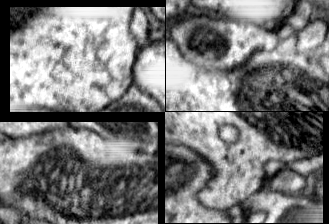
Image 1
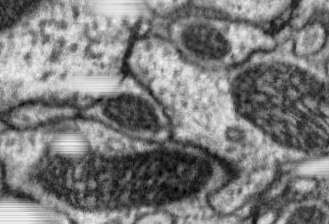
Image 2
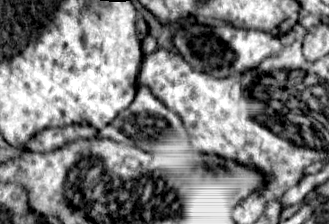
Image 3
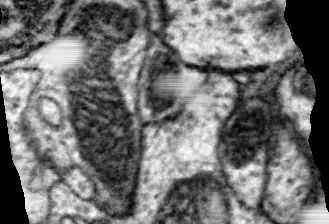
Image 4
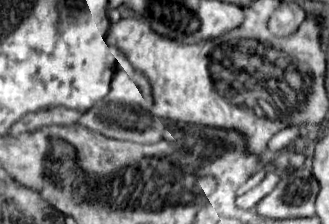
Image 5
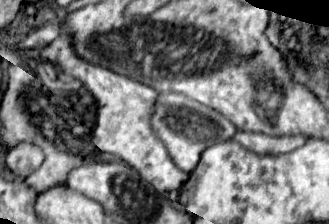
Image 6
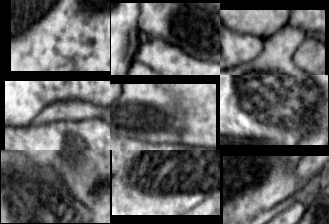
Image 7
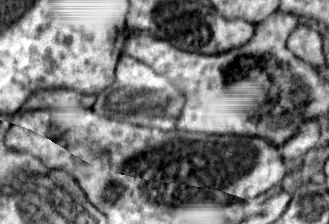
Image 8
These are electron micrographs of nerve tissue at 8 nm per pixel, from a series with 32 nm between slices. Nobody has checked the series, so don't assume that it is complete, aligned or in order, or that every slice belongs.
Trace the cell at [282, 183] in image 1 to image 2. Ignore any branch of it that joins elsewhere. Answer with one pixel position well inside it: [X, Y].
[304, 187]

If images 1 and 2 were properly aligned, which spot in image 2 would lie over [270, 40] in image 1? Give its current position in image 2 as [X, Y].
[269, 42]

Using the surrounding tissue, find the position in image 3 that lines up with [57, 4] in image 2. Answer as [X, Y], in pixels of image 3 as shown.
[63, 27]

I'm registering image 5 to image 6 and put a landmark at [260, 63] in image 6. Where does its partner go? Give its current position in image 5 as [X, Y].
[77, 192]

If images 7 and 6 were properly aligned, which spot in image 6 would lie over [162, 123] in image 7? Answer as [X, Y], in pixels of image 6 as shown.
[167, 113]

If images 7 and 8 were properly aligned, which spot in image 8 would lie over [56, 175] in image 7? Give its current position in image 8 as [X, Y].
[68, 181]

